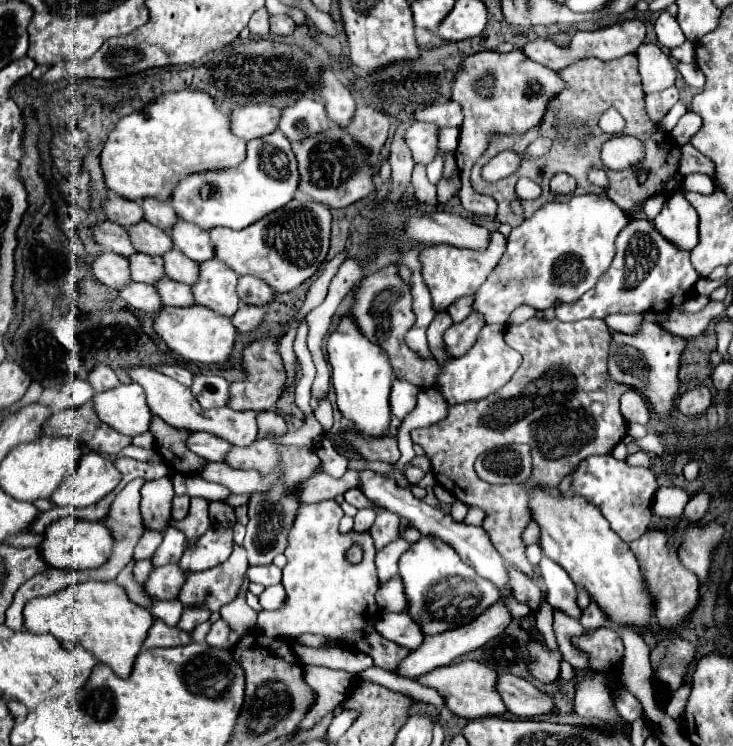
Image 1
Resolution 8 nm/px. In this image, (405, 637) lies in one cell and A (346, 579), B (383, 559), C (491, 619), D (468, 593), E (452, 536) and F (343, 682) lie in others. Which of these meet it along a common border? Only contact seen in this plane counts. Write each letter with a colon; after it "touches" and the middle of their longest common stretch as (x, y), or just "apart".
A: touches (387, 639)
B: apart
C: touches (419, 646)
D: touches (416, 623)
E: apart
F: apart

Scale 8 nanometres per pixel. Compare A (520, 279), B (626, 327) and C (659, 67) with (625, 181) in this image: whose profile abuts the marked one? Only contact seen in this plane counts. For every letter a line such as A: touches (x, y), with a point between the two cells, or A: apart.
A: touches (607, 197)
B: apart
C: touches (639, 74)

